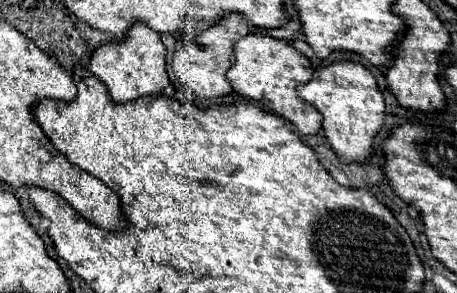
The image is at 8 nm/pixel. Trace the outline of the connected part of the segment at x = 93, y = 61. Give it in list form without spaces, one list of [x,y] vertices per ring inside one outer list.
[[[138,22],[128,30],[124,42],[110,42],[100,48],[90,58],[88,70],[108,88],[112,102],[126,104],[142,96],[158,96],[170,84],[166,74],[166,48],[160,40],[160,34],[150,30],[146,24]]]

